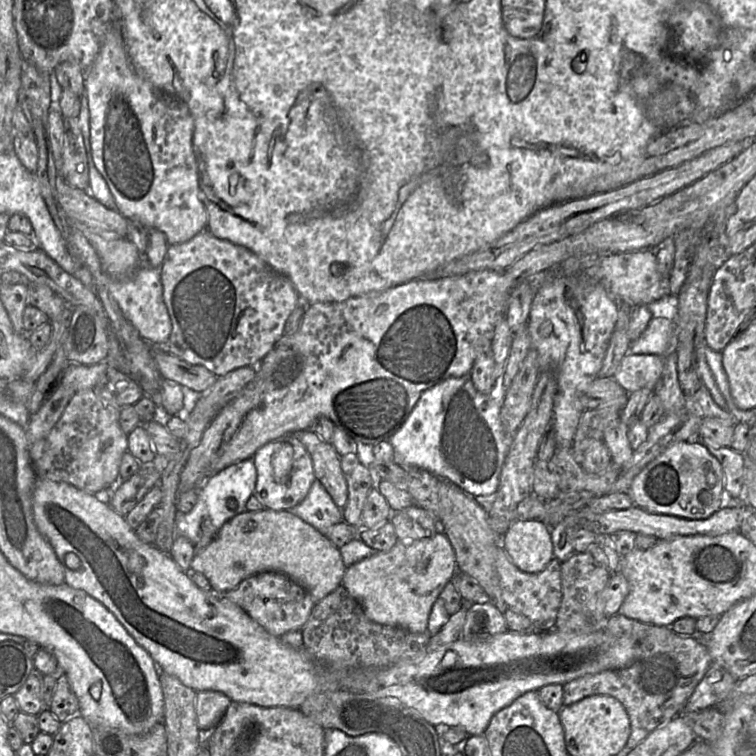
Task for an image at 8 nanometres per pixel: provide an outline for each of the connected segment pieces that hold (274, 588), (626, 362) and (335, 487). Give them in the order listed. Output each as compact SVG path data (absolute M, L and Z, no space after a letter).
M274 571L261 572L246 578L224 596L244 610L269 634L278 638L287 632L301 630L315 605L310 594L301 585Z
M626 354L622 358L613 378L628 393L640 389L653 390L663 369L663 358L654 354Z
M311 430L299 431L288 436L296 436L296 438L303 444L311 456L315 479L322 483L334 503L339 508L343 508L348 497L347 482L341 468L340 456L336 452L332 443L322 440Z

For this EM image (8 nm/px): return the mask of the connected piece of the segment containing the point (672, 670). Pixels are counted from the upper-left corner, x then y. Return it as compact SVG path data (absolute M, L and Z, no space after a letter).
M621 613L610 616L605 627L616 636L633 637L639 644L639 654L634 662L624 669L606 670L596 674L588 674L563 685L563 706L568 706L591 695L608 695L616 698L624 706L630 720L631 732L626 748L633 749L652 731L663 726L671 719L684 713L685 706L699 682L713 664L713 660L703 639L698 636L680 636L666 628L646 624L630 619Z

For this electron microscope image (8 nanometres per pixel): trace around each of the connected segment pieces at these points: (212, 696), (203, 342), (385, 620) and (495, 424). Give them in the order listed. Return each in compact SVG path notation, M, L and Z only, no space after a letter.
M200 691L196 694L196 723L207 736L221 721L231 700L221 692Z
M208 229L184 243L169 245L160 269L163 300L172 326L164 347L176 357L201 365L217 377L237 368L258 366L282 336L286 320L300 303L300 297L287 277L276 272L252 251L216 238Z
M439 529L434 535L420 540L398 540L390 550L375 552L346 567L341 585L362 605L371 621L424 633L433 604L456 572L454 549Z
M470 373L458 378L448 378L434 385L421 394L418 402L416 403L406 421L403 423L400 429L390 437L389 442L395 451L394 461L403 467L419 467L425 469L440 479L447 480L456 484L466 493L473 495L477 499L490 500L498 490L501 469L512 444L512 437L509 437L505 433L501 423L501 406L502 402L500 402L500 392L496 390L496 388L492 388L489 393L481 393L477 391L473 385Z

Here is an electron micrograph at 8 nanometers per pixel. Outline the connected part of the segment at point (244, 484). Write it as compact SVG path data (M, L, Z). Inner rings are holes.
M252 458L236 462L226 468L209 476L202 485L198 485L198 500L192 510L188 513L179 513L176 515L176 536L181 535L190 540L193 545L196 545L202 535L201 524L203 520L209 519L216 529L216 534L225 522L234 516L246 511L246 503L253 495L255 490L257 472Z

